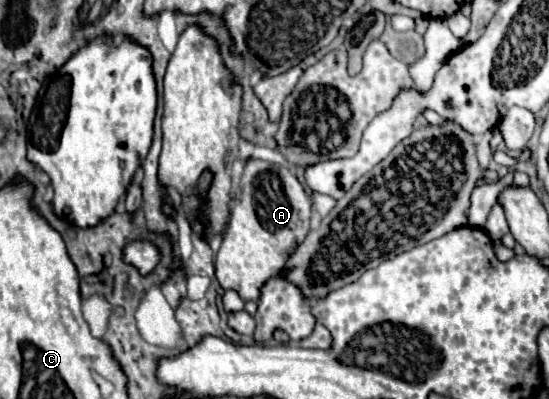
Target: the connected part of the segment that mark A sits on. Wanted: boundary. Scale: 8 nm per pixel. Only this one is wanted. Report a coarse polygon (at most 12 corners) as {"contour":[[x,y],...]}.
{"contour":[[248,160],[216,278],[242,300],[310,230],[286,166]]}

